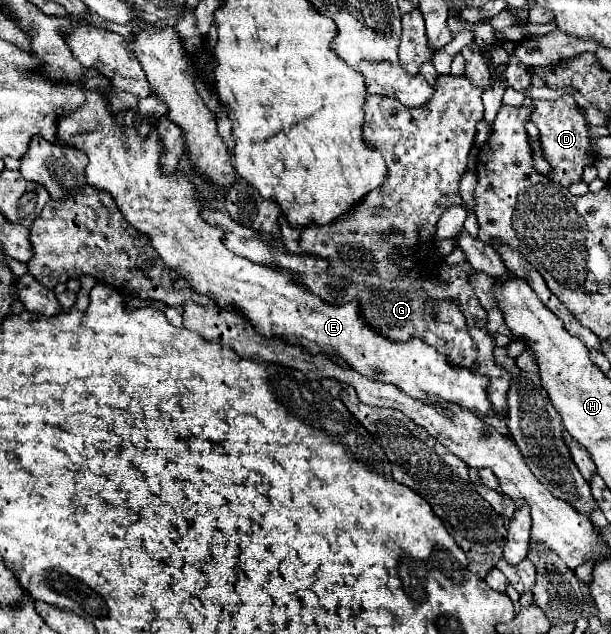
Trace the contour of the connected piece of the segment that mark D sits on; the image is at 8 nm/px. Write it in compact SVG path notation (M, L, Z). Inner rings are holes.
M565 93L563 97L555 101L533 101L535 111L531 115L531 121L541 131L541 149L545 153L545 159L551 163L553 171L547 175L553 181L561 183L563 187L569 187L571 183L581 181L581 169L593 161L595 155L591 155L591 139L585 127L585 119L577 109L575 99L571 93Z

